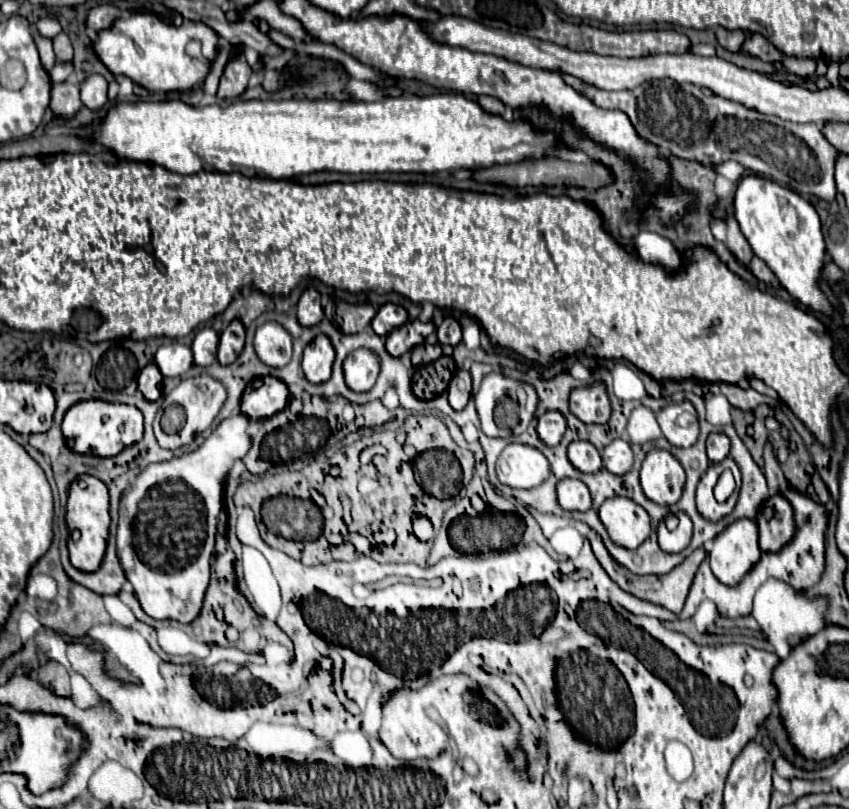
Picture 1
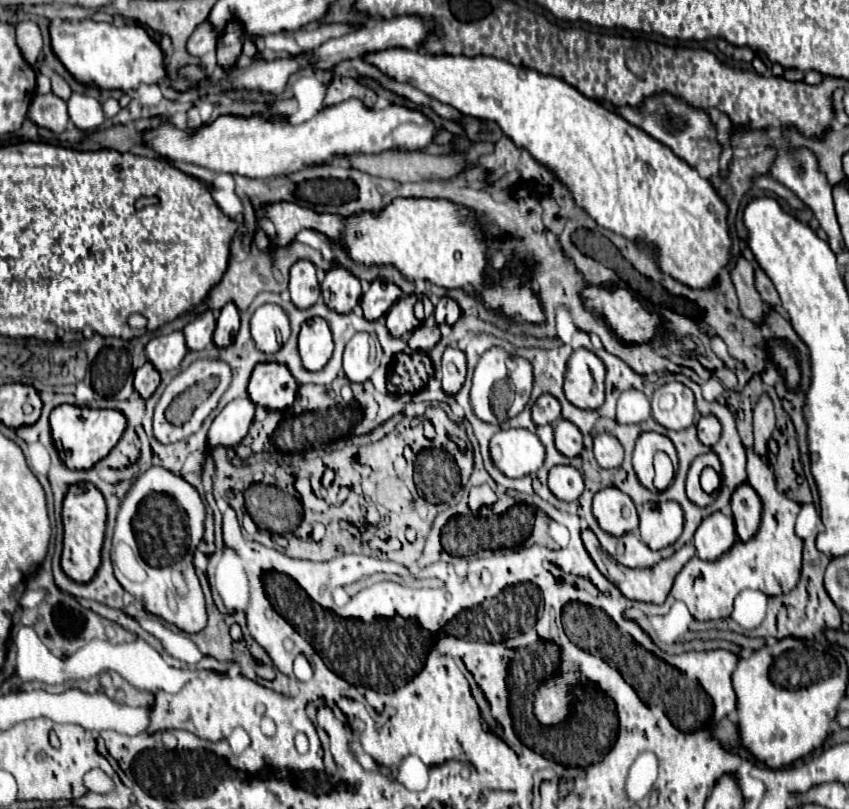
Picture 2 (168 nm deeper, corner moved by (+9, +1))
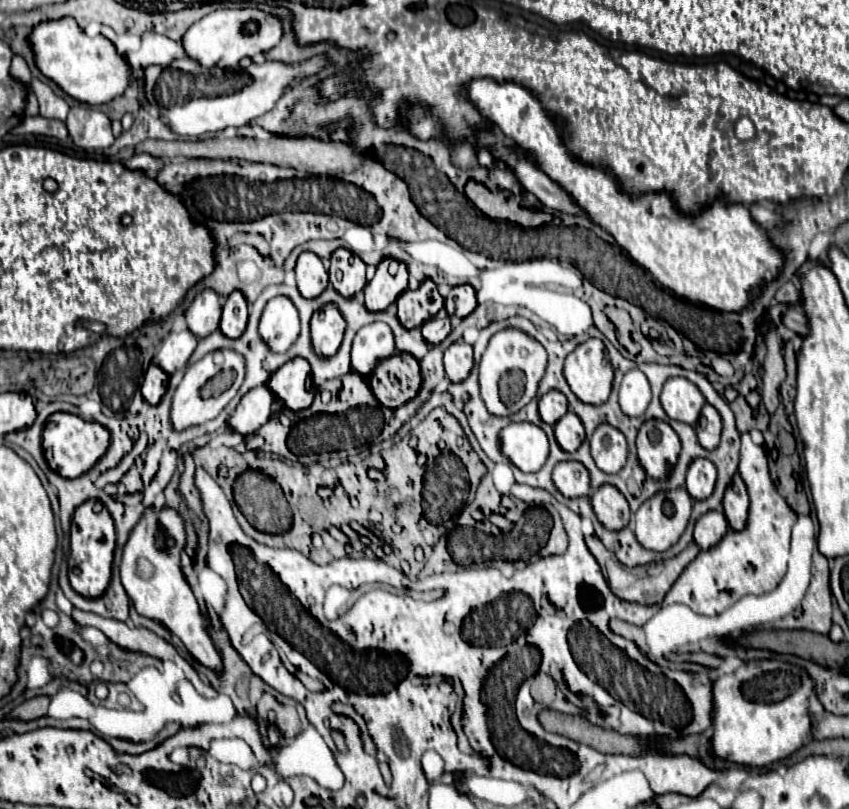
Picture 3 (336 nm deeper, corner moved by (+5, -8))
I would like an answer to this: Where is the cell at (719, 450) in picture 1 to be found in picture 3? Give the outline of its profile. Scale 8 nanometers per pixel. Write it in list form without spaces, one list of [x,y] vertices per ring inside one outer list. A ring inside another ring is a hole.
[[[704,405],[700,419],[696,423],[696,433],[698,433],[698,441],[704,449],[712,451],[718,447],[720,443],[720,435],[722,435],[722,419],[718,415],[718,411],[712,405]]]

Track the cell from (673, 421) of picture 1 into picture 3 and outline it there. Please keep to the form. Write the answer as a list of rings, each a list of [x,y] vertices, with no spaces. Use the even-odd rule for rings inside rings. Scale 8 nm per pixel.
[[[674,377],[664,383],[660,403],[670,419],[686,425],[696,425],[706,399],[694,383],[684,377]]]

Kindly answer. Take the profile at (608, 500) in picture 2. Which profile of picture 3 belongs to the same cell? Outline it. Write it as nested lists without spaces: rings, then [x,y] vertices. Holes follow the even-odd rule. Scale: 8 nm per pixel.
[[[602,485],[600,489],[596,489],[592,495],[592,507],[594,513],[598,517],[598,521],[610,529],[610,531],[618,531],[624,529],[630,523],[630,507],[626,497],[612,485]]]

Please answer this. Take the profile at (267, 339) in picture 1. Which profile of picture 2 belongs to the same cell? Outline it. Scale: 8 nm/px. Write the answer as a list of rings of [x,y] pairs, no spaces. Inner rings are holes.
[[[262,304],[252,314],[250,330],[258,350],[274,354],[290,336],[290,320],[288,314],[278,304]]]

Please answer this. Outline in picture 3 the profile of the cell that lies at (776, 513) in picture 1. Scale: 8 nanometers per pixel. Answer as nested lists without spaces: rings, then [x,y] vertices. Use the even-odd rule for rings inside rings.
[[[740,475],[732,479],[732,485],[724,493],[724,515],[728,519],[728,525],[738,531],[746,527],[748,521],[748,509],[750,509],[750,499],[746,493],[746,485]]]

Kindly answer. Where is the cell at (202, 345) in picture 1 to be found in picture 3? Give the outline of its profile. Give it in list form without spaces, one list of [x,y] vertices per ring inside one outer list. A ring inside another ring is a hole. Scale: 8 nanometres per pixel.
[[[208,289],[208,291],[202,291],[200,295],[196,295],[196,299],[192,301],[190,309],[186,311],[186,323],[188,323],[188,329],[196,337],[202,339],[218,329],[220,315],[222,315],[220,299],[214,291]]]

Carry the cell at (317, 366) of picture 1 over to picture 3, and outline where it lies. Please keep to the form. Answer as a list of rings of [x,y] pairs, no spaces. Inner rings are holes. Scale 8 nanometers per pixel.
[[[326,305],[324,309],[316,311],[310,321],[310,337],[314,353],[320,357],[336,355],[342,337],[344,337],[344,319],[334,305]]]

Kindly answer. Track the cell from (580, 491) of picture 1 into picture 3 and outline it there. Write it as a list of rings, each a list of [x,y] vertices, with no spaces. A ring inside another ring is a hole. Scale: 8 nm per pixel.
[[[576,461],[558,463],[552,471],[552,481],[556,489],[568,499],[590,495],[590,477],[582,463]]]

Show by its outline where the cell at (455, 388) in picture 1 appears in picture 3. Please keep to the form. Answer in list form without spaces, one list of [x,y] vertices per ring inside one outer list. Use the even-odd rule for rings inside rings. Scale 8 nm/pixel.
[[[464,341],[452,343],[444,353],[444,371],[452,383],[462,383],[472,369],[472,347]]]

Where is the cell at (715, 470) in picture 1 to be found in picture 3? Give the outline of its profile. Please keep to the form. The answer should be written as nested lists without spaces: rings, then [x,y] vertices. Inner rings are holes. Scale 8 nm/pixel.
[[[694,459],[686,473],[686,489],[692,499],[704,501],[714,493],[716,485],[716,467],[708,459]]]

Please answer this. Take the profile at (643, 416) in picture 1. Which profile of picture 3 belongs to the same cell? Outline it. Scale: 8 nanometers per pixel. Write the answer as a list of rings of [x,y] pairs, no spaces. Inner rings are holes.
[[[632,369],[624,375],[620,385],[620,409],[628,417],[642,417],[650,405],[650,385],[640,369]]]

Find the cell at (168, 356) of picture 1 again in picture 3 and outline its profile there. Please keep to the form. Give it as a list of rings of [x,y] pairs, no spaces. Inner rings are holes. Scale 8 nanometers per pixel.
[[[188,329],[180,331],[180,333],[170,333],[160,343],[160,349],[156,353],[160,369],[166,371],[168,375],[172,375],[178,369],[182,369],[188,363],[190,355],[194,353],[196,343],[198,343],[198,339]]]

